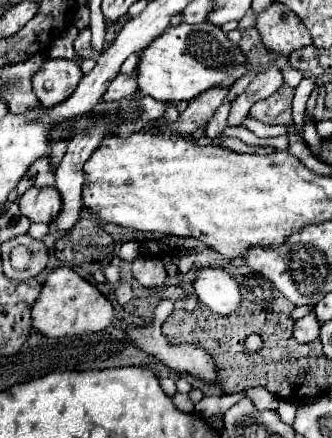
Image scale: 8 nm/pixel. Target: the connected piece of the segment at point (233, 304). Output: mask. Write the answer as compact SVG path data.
M199 270L195 278L195 292L199 300L219 316L229 316L241 308L241 288L225 270Z

